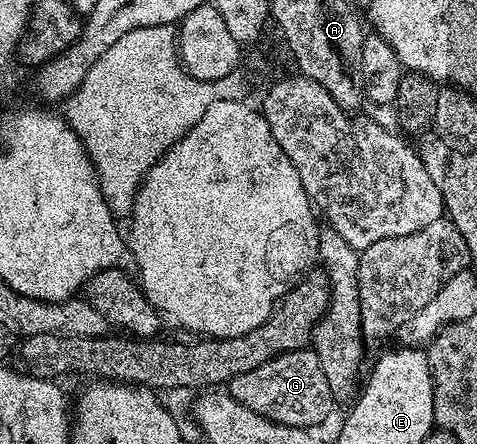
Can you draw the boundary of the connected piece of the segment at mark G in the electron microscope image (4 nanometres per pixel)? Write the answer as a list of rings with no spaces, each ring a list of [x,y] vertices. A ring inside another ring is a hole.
[[[309,347],[285,352],[264,362],[264,366],[256,366],[256,370],[248,370],[248,374],[240,374],[230,381],[228,391],[240,406],[256,410],[256,414],[274,424],[297,428],[318,426],[314,424],[320,423],[336,404],[332,390],[328,390],[328,378],[324,378],[324,370],[320,370],[320,358]]]

